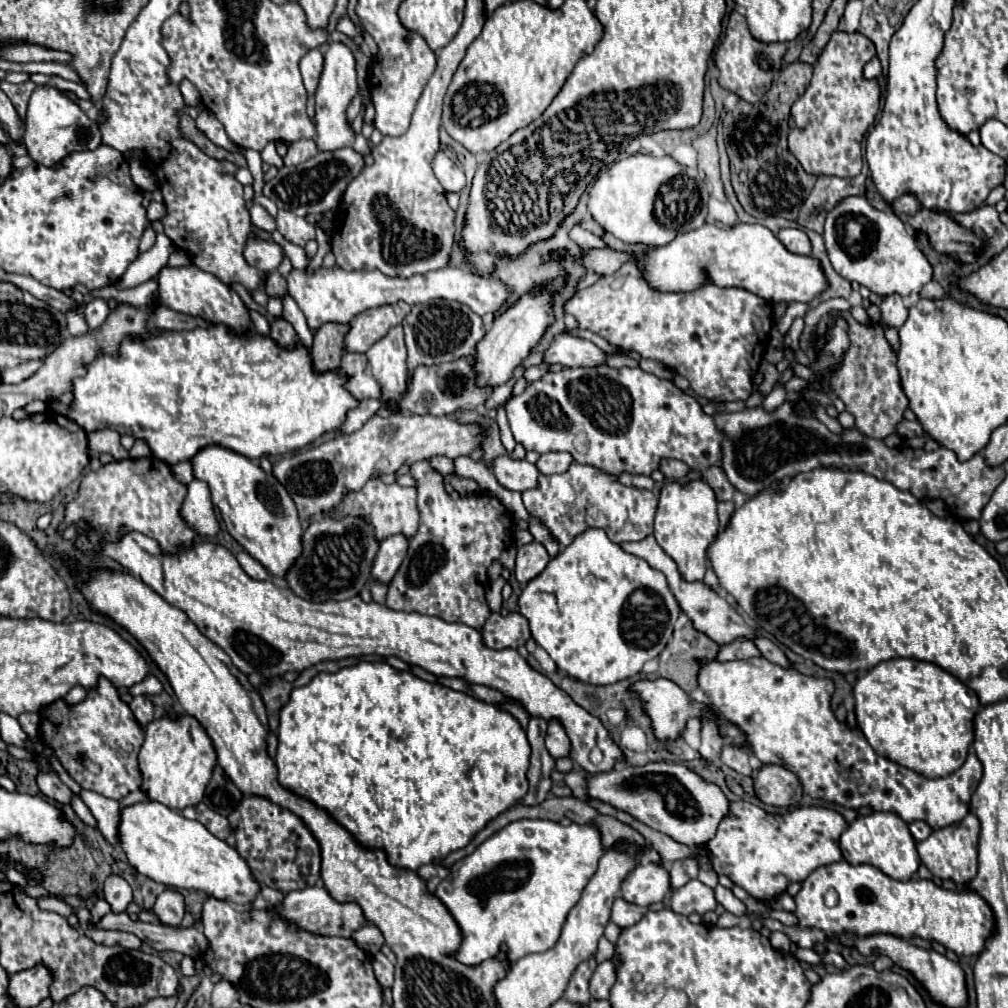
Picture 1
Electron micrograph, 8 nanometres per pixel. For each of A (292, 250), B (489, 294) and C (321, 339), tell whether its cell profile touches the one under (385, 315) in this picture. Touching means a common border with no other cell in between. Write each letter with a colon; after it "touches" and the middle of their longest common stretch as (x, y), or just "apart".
A: apart
B: touches (372, 308)
C: touches (344, 337)

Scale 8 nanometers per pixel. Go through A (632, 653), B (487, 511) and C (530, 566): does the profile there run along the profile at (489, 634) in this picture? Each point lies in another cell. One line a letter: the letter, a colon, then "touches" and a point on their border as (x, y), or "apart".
A: touches (526, 621)
B: touches (485, 621)
C: apart

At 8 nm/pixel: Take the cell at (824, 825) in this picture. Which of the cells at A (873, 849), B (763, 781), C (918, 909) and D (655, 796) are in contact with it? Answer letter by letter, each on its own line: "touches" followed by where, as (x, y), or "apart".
A: touches (839, 843)
B: touches (792, 806)
C: touches (820, 866)
D: touches (717, 825)

